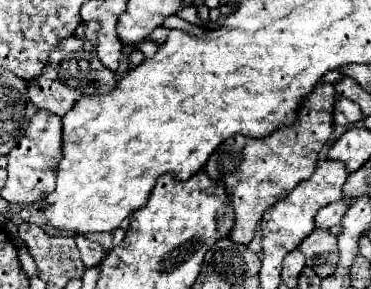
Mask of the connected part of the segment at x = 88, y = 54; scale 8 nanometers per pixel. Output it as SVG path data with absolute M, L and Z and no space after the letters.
M70 36L62 40L54 52L50 52L50 60L42 74L28 84L30 100L36 108L46 108L58 116L64 116L72 104L84 94L108 94L116 86L114 72L108 70L96 56L96 48L86 38Z

